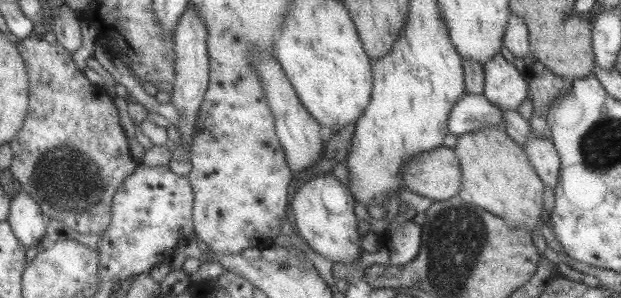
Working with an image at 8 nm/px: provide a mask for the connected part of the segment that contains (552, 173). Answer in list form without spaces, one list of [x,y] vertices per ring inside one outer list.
[[[530,135],[522,150],[527,155],[531,167],[535,169],[535,173],[539,175],[543,186],[555,188],[558,183],[560,160],[550,140]]]

